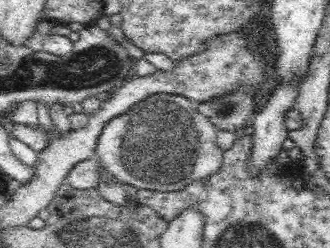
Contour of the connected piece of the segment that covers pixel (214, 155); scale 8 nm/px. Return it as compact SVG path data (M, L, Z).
M158 93L138 101L131 109L112 117L96 145L98 163L122 183L133 185L138 190L159 192L178 191L193 181L215 174L223 160L223 149L217 144L217 127L187 97L173 93Z

